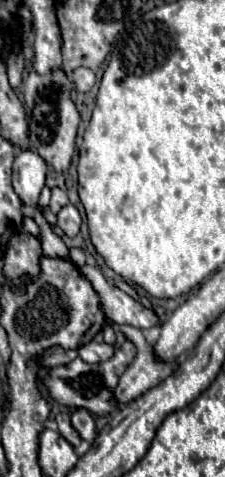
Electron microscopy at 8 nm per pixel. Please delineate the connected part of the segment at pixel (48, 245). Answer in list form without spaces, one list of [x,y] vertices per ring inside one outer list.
[[[37,208],[34,217],[41,231],[41,247],[43,254],[49,257],[69,258],[69,249],[62,239],[54,233],[41,211]]]

